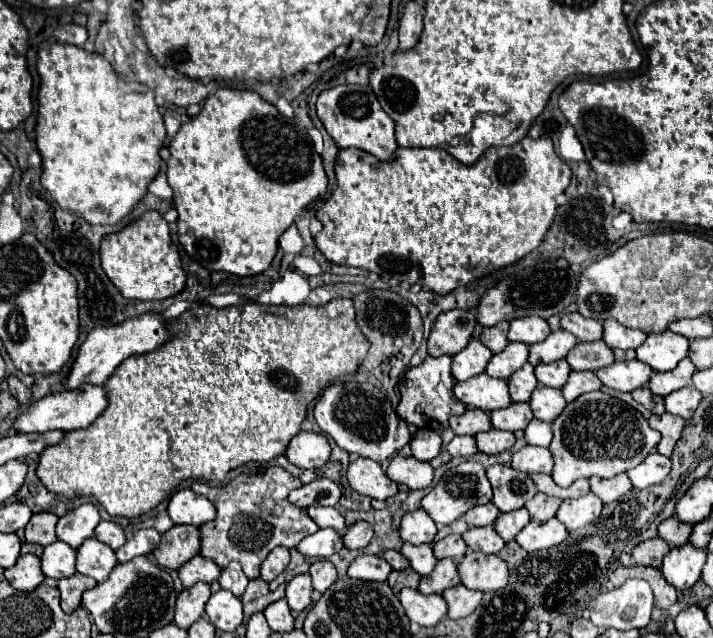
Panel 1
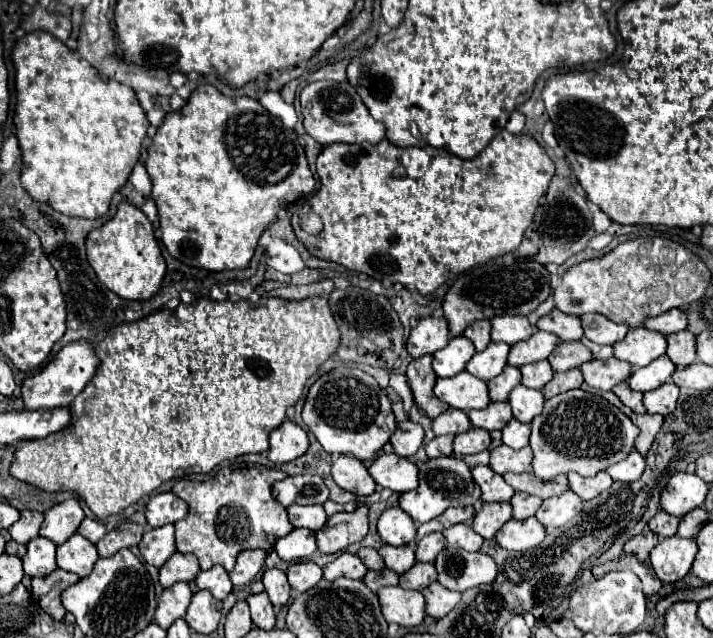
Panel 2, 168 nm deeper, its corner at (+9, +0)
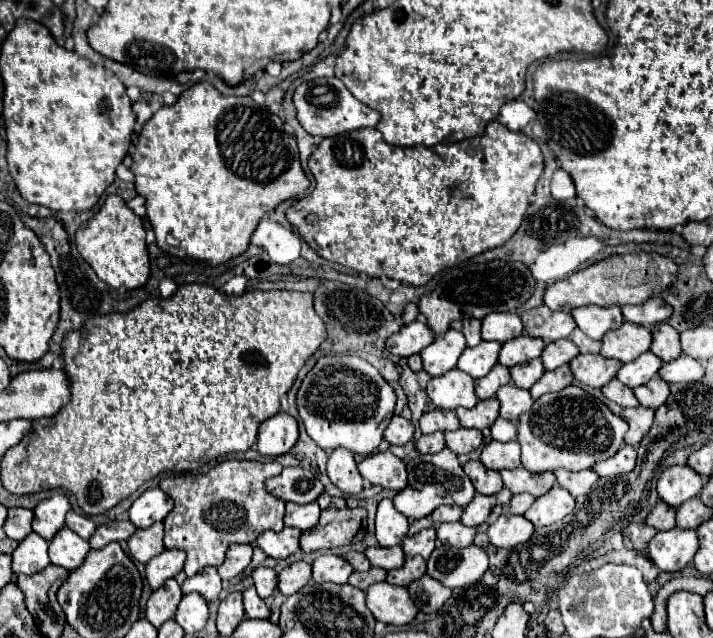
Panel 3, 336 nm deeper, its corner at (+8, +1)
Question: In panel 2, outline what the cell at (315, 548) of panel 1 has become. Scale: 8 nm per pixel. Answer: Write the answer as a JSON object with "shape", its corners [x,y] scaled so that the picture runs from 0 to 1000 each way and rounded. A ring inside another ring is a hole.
{"shape":[[[414,828],[403,840],[391,843],[386,853],[388,856],[383,856],[383,859],[394,878],[433,875],[445,862],[442,837],[431,828]]]}

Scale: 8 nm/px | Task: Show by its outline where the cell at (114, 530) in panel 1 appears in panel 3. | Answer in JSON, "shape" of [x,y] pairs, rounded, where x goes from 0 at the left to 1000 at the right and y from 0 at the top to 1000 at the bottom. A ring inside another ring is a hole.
{"shape":[[[104,801],[95,804],[95,817],[93,817],[93,823],[95,823],[104,835],[109,835],[115,845],[126,845],[129,835],[135,832],[135,820],[132,820],[126,810],[121,810],[121,807],[109,807],[109,804],[104,804]]]}

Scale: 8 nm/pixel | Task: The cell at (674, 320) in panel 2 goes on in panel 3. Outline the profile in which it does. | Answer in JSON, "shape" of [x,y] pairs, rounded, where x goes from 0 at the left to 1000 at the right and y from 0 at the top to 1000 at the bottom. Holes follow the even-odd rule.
{"shape":[[[926,466],[906,472],[903,478],[875,478],[870,484],[872,484],[875,503],[903,509],[903,513],[917,513],[923,506],[934,506],[942,497],[942,481]]]}

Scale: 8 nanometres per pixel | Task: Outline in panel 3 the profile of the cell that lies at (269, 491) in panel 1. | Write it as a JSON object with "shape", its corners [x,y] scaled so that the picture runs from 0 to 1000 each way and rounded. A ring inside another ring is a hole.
{"shape":[[[311,723],[289,745],[233,748],[224,766],[244,782],[244,798],[230,813],[233,861],[261,864],[261,901],[278,898],[283,889],[309,889],[314,870],[328,851],[353,854],[370,832],[398,829],[398,785],[373,770],[370,754],[396,738],[390,723]]]}

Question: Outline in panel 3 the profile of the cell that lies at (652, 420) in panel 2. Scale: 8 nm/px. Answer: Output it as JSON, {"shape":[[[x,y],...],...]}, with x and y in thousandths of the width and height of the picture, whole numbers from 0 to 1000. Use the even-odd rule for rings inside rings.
{"shape":[[[889,638],[889,641],[875,641],[872,644],[872,657],[878,657],[878,663],[884,666],[881,679],[875,682],[875,691],[886,701],[895,701],[898,691],[906,685],[906,679],[914,669],[917,660],[917,641],[906,641],[906,638]]]}

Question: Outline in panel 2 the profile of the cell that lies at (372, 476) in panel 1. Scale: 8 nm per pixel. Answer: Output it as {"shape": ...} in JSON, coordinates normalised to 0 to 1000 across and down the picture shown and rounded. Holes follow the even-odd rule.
{"shape":[[[478,712],[464,727],[464,746],[473,762],[487,771],[495,771],[498,777],[515,777],[526,771],[526,752],[518,746],[512,727],[498,715]]]}

